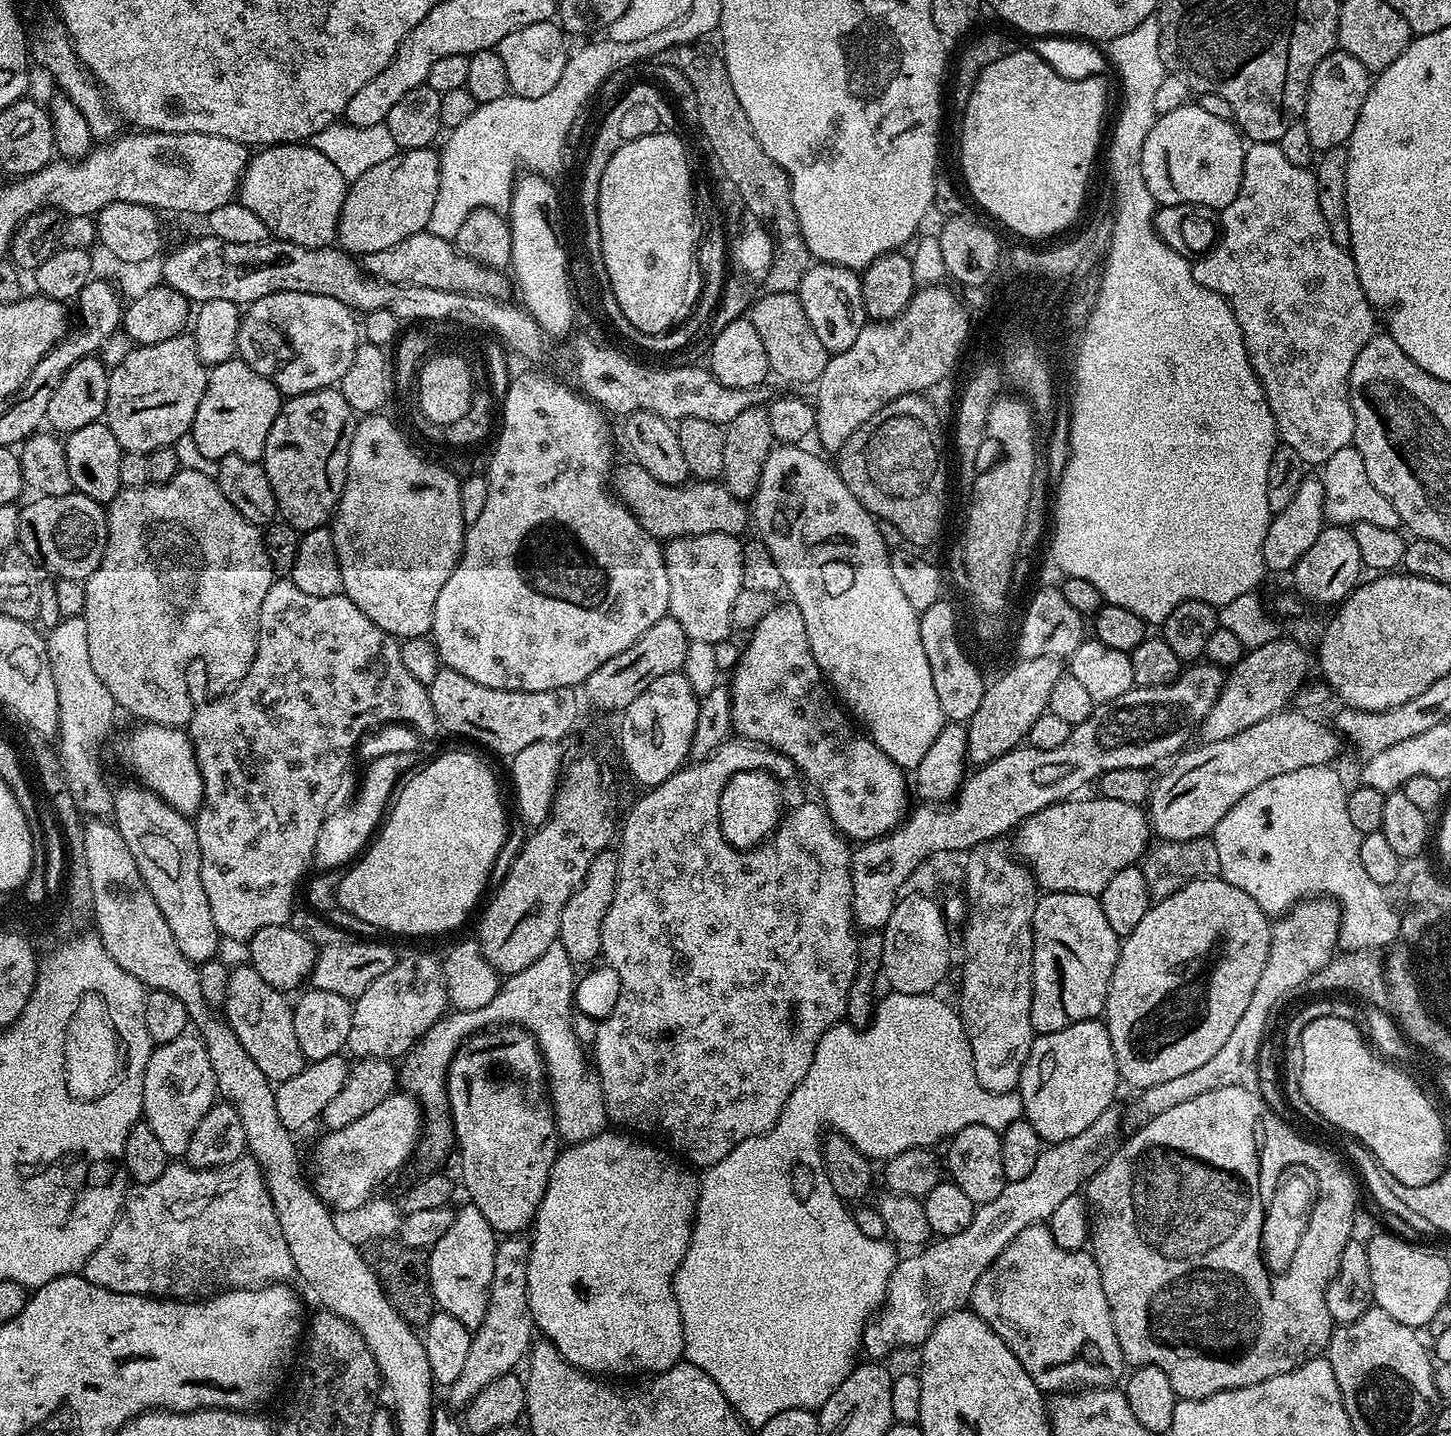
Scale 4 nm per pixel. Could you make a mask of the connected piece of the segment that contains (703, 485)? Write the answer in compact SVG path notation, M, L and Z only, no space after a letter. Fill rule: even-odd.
M632 462L629 465L617 480L615 477L615 495L635 514L636 521L648 535L656 537L657 541L667 542L678 536L701 536L711 532L725 532L739 537L747 524L749 527L750 512L744 509L747 508L745 501L739 500L723 483L696 480L679 486L663 484L650 478L640 464Z

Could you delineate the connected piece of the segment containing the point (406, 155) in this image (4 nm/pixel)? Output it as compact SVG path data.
M432 146L406 148L397 151L395 156L386 158L386 162L378 162L378 166L370 166L366 174L362 174L347 185L336 231L339 247L353 257L363 258L378 250L393 248L395 244L402 242L402 238L410 238L414 234L425 231L432 223L439 185L440 154Z

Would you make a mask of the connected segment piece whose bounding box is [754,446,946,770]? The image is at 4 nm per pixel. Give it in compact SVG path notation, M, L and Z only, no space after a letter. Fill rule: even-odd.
M776 446L766 458L766 466L762 466L762 478L756 487L754 505L754 528L758 531L759 539L774 554L774 562L782 574L782 582L786 592L789 592L791 603L797 604L802 610L802 622L806 622L806 638L810 642L810 650L814 654L814 662L824 673L825 681L830 685L831 691L842 701L843 707L862 725L863 731L871 736L872 741L878 745L897 766L905 770L915 770L922 758L926 758L926 750L938 738L946 723L942 714L942 706L938 706L938 693L934 691L934 678L930 678L930 662L926 662L926 650L922 650L922 634L920 633L920 618L910 606L910 602L898 587L894 573L890 571L890 550L882 542L882 534L878 534L876 517L869 514L862 502L850 494L846 482L842 482L839 471L832 468L823 460L823 455L815 456L807 452L804 446Z

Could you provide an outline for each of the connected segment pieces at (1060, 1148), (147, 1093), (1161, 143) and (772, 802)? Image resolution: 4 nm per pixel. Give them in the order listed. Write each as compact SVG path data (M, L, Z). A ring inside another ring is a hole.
M1118 1108L1102 1110L1082 1134L1061 1144L1048 1144L1038 1154L1034 1170L1030 1170L1026 1178L1007 1181L994 1202L979 1205L970 1226L966 1226L962 1234L933 1239L927 1246L908 1254L912 1256L905 1260L904 1257L897 1259L883 1305L864 1328L863 1351L872 1355L869 1357L884 1358L880 1356L886 1355L891 1348L915 1349L923 1345L943 1316L963 1309L972 1299L978 1278L982 1278L998 1254L1002 1254L1026 1226L1048 1222L1062 1202L1073 1199L1079 1193L1076 1191L1079 1188L1081 1191L1091 1180L1101 1166L1104 1147L1120 1128Z
M185 1034L174 1042L153 1047L144 1075L142 1120L154 1130L169 1158L183 1157L186 1146L190 1146L190 1134L198 1130L198 1122L217 1100L214 1066L210 1066L210 1054L199 1035Z
M1189 102L1178 106L1178 110L1157 115L1142 146L1142 178L1146 178L1146 187L1157 205L1194 204L1209 210L1223 210L1230 206L1230 202L1234 202L1234 194L1238 194L1238 186L1242 186L1245 147L1245 137L1232 120L1218 118L1202 110L1199 103Z
M748 769L732 776L719 799L719 822L723 836L741 850L763 843L777 828L782 818L782 792L779 784L761 769Z

